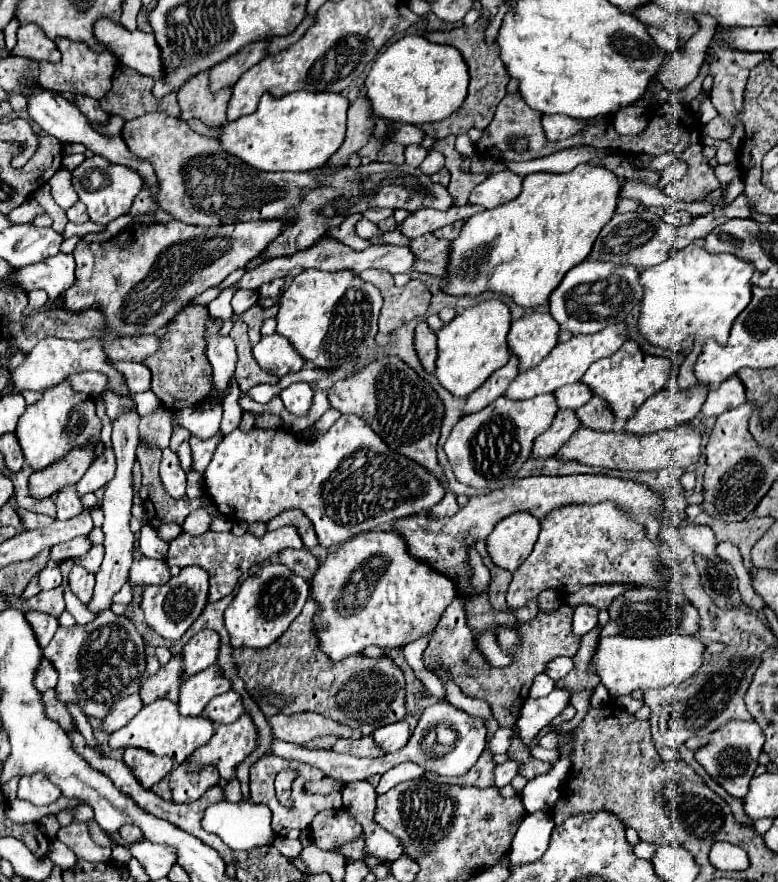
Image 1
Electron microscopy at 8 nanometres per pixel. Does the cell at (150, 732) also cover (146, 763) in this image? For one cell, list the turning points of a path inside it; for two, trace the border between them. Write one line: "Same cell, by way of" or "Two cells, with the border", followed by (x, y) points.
Two cells, with the border (124, 749), (136, 747), (137, 749), (149, 750), (149, 753), (154, 753), (161, 757), (169, 756), (175, 761)

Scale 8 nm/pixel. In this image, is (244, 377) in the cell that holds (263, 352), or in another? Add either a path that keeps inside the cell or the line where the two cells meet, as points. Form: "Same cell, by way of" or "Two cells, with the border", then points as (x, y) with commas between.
Two cells, with the border (253, 347), (252, 352), (260, 368), (265, 370), (265, 373), (277, 377)

